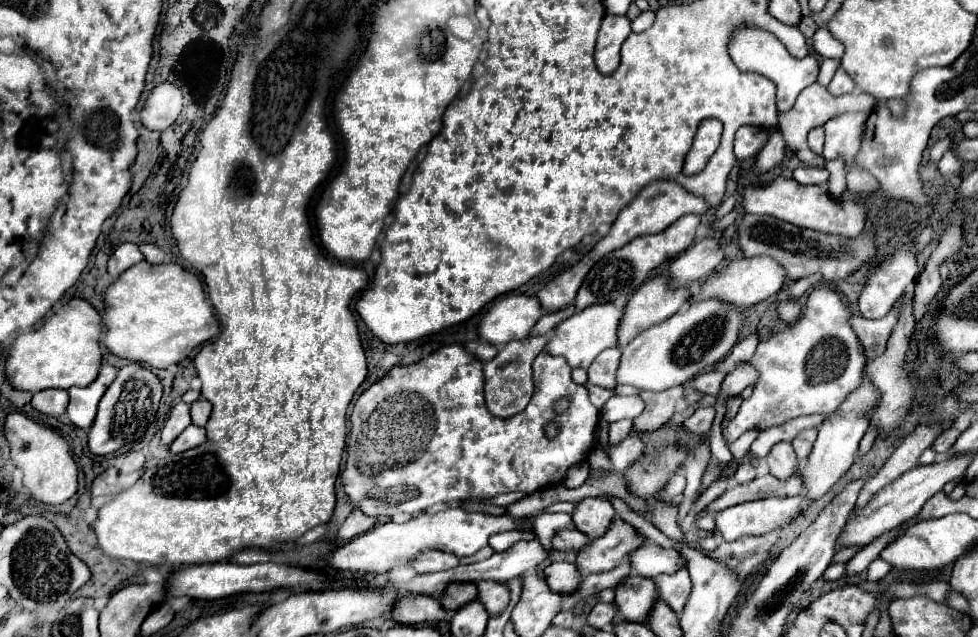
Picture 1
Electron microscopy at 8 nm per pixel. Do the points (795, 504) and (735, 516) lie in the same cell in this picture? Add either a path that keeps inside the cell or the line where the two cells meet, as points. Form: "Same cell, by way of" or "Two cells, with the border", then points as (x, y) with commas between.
Same cell, by way of (749, 511)

